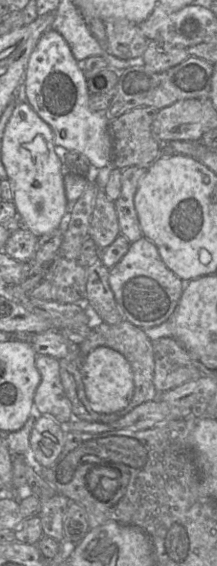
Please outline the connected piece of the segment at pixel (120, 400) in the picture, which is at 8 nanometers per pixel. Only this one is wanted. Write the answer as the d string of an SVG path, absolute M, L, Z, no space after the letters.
M97 347L83 362L83 383L92 409L97 413L111 414L126 408L134 393L134 376L126 358L109 347Z

